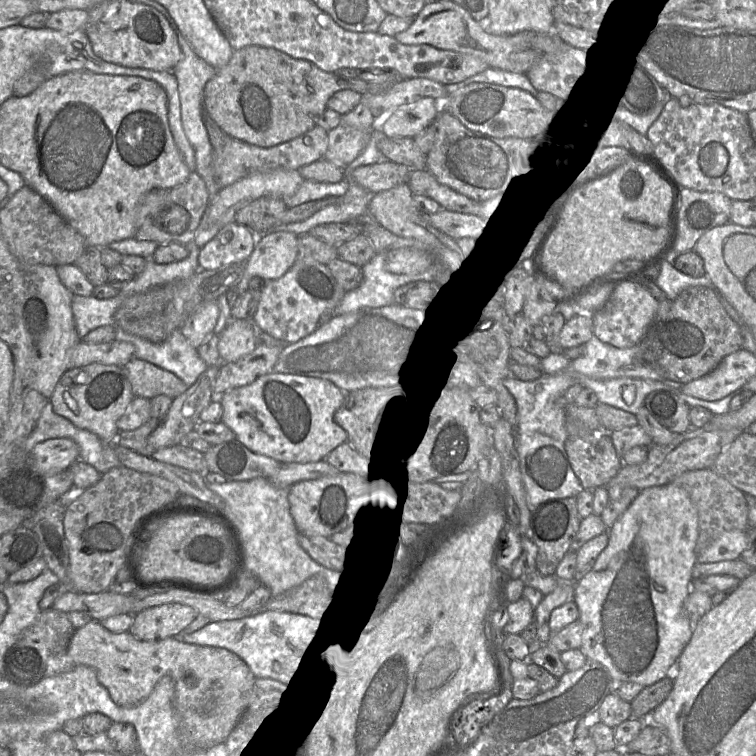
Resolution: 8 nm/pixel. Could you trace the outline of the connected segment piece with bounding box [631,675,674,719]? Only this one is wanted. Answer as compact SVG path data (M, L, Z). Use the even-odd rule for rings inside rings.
M669 675L656 683L646 686L631 702L631 718L643 719L658 707L674 686L674 676Z

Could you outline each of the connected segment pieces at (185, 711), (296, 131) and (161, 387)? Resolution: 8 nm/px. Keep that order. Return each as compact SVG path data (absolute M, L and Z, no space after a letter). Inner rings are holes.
M91 620L75 630L68 644L67 653L74 662L95 669L98 681L108 690L112 700L124 707L140 704L151 694L163 676L170 676L175 684L174 708L178 717L178 737L183 748L189 753L205 751L225 742L245 710L248 694L256 680L249 666L235 653L225 648L188 644L174 637L144 641L129 631L111 632L96 620Z
M249 45L234 50L229 62L206 83L203 106L229 137L270 148L311 130L327 108L329 98L337 91L351 89L361 94L379 94L389 90L396 82L399 81L343 78L320 69L311 61L293 58L275 48Z
M132 357L122 368L135 397L150 399L157 395L166 395L174 399L188 388L173 373L145 360Z

